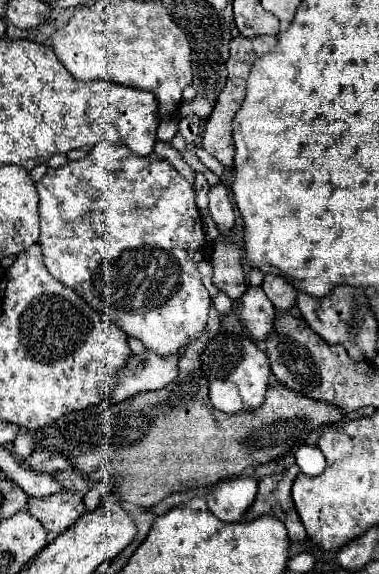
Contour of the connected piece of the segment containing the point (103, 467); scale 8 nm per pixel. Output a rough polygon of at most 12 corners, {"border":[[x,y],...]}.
{"border":[[210,320],[162,390],[40,428],[92,482],[150,508],[276,460],[344,412],[282,384],[208,400]]}

